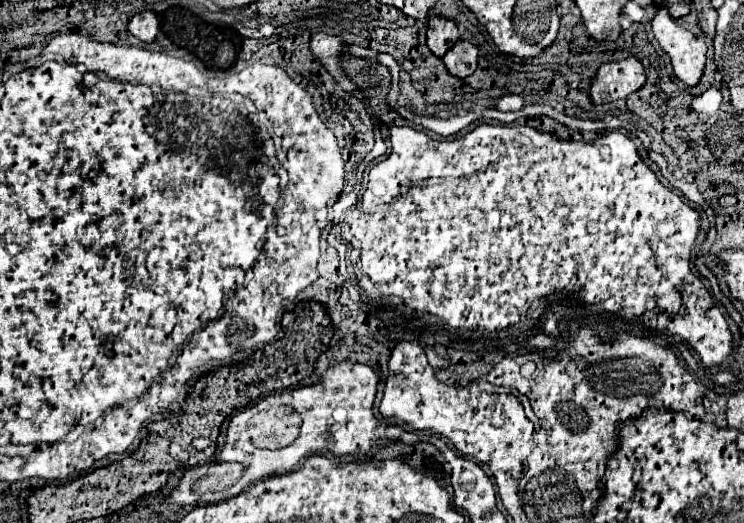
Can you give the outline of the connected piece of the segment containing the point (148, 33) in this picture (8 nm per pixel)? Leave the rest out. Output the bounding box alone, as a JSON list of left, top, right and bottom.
[128,10,158,44]

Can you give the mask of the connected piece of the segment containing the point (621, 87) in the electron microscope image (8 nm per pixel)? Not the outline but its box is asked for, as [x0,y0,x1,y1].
[590,56,646,104]

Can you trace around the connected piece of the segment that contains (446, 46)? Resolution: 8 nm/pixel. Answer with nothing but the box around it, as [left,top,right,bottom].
[426,16,460,58]

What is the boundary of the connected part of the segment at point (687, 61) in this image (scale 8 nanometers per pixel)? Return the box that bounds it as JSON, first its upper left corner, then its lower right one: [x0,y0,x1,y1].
[652,6,706,86]

